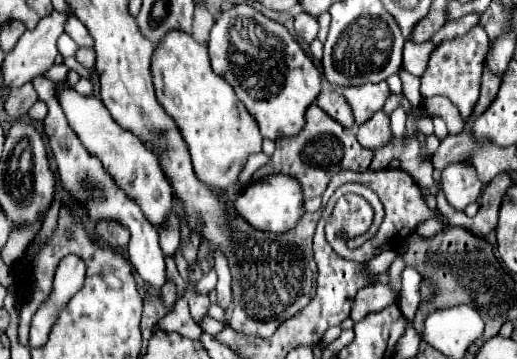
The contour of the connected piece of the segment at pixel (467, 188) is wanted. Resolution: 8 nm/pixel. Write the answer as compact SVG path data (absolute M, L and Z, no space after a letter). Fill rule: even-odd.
M451 163L441 173L441 183L447 201L455 209L465 209L469 203L477 201L481 195L483 183L479 181L475 167L467 163Z

